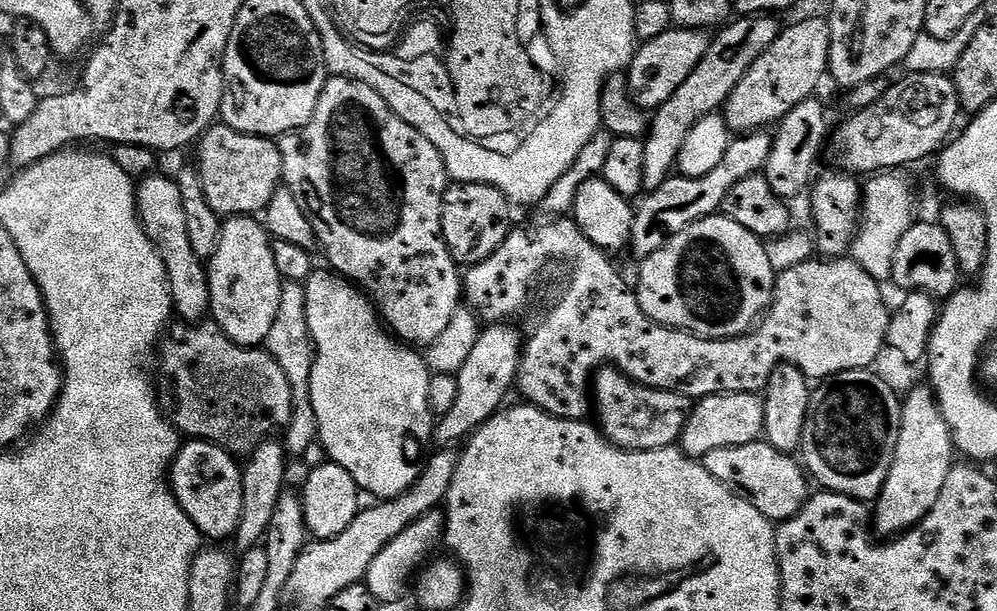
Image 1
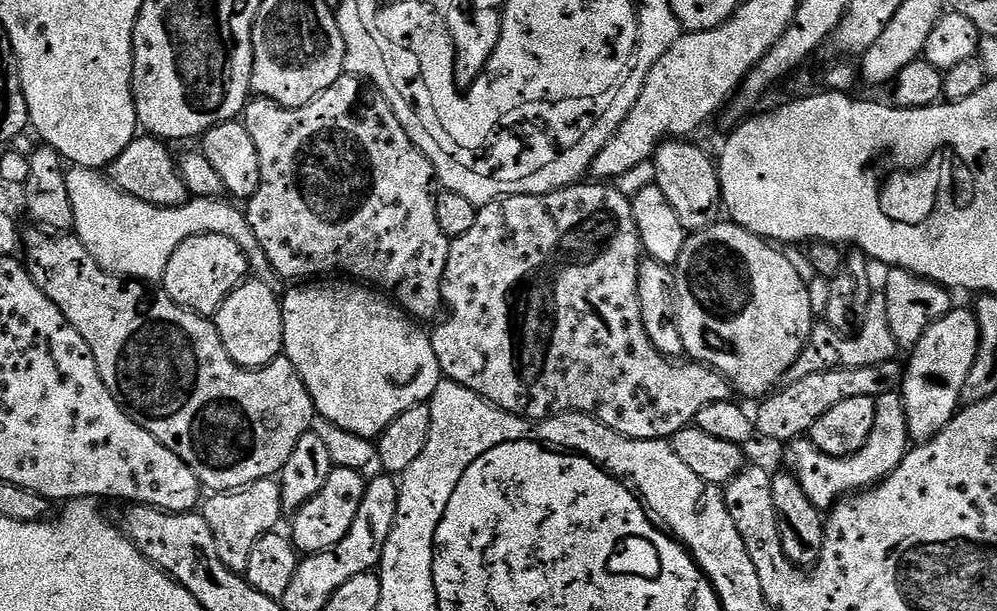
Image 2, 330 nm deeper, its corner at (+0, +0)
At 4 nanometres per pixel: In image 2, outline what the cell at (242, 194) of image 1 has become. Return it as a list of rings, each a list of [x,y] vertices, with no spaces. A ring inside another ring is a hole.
[[[147,134],[137,135],[135,140],[114,158],[114,162],[106,169],[107,179],[119,192],[130,194],[147,204],[159,208],[179,208],[188,203],[190,197],[188,187],[182,182],[177,157],[172,157],[172,152],[165,141]]]

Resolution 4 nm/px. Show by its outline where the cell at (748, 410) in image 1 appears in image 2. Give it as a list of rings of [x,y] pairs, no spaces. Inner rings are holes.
[[[893,358],[874,366],[815,372],[802,378],[802,382],[781,387],[759,401],[760,409],[754,412],[755,431],[759,435],[761,432],[768,440],[791,442],[807,437],[814,422],[818,422],[818,418],[822,418],[822,414],[827,414],[833,406],[838,406],[838,402],[846,402],[846,398],[875,398],[882,394],[899,392],[900,383],[904,380],[905,365],[898,361],[899,359]]]

